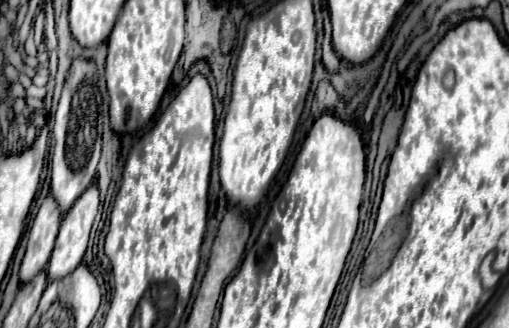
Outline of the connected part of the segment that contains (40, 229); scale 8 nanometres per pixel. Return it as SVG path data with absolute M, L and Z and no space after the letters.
M46 196L30 228L26 254L20 264L22 282L28 282L28 278L34 278L40 270L46 268L54 248L58 228L60 228L60 220L62 220L62 214L60 214L60 208L56 206L56 200L52 196Z

